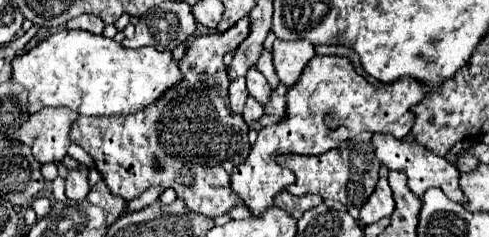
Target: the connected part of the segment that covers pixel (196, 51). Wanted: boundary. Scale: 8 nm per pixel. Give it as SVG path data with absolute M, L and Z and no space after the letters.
M242 18L226 32L194 38L180 60L182 80L158 104L150 104L134 116L80 116L72 124L70 140L94 158L114 196L132 200L152 186L174 188L186 208L208 218L224 216L240 204L230 190L230 174L250 154L248 124L226 104L230 80L222 58L226 52L234 52L246 36L248 18Z

